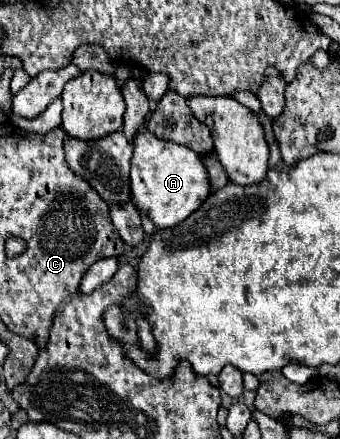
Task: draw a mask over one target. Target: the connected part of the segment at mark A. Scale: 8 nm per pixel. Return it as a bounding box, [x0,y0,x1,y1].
[130,131,208,229]

